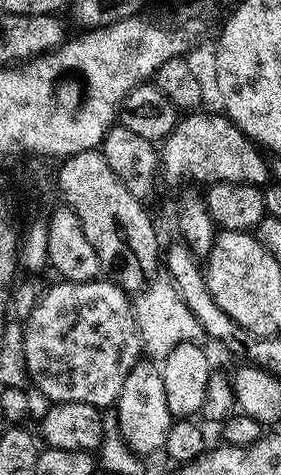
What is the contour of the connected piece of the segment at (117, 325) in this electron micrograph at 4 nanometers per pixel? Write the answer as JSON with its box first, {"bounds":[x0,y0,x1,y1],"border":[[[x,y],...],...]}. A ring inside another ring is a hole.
{"bounds":[24,278,143,410],"border":[[[109,278],[79,284],[57,283],[37,297],[37,303],[24,320],[24,362],[29,383],[34,383],[35,390],[47,396],[47,401],[56,404],[84,402],[99,410],[109,409],[117,402],[124,378],[143,355],[131,299]]]}

